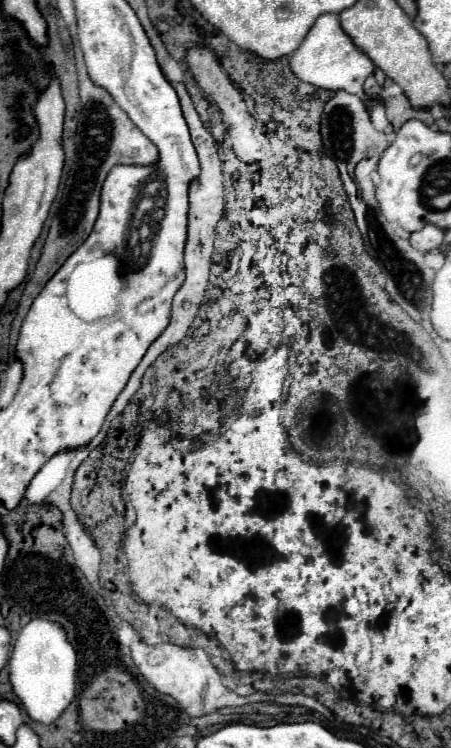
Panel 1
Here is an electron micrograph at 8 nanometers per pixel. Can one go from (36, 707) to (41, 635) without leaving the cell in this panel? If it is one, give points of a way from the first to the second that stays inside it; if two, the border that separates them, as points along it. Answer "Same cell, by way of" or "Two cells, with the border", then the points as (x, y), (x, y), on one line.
Same cell, by way of (40, 698)

